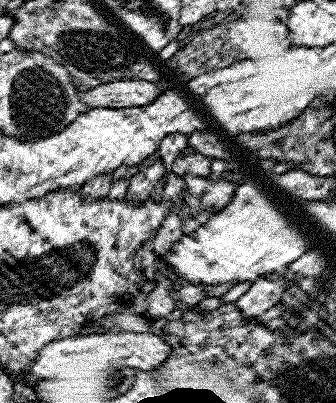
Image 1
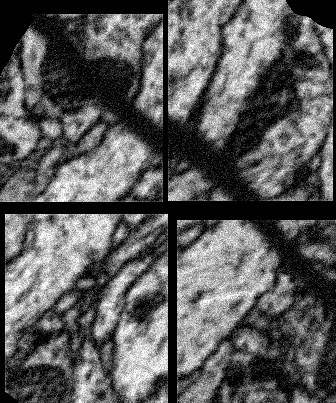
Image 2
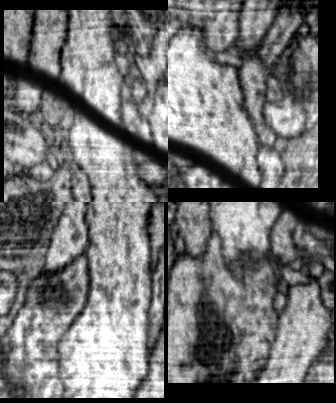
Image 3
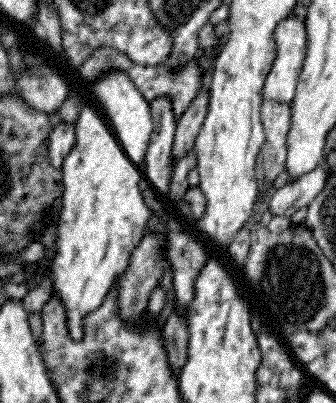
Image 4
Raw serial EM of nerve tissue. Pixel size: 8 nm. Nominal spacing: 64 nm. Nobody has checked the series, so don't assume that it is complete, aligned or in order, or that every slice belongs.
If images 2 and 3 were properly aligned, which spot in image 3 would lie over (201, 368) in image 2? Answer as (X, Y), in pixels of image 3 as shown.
(241, 70)

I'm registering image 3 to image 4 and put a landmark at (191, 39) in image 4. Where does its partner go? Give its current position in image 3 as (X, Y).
(140, 39)

